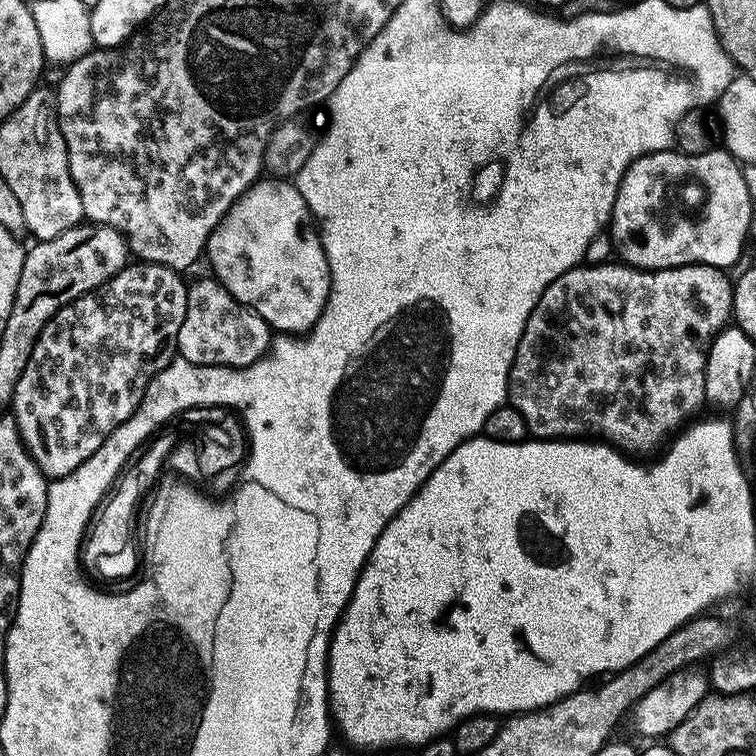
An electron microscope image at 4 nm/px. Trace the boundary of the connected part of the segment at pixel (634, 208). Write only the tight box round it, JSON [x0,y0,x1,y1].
[610,146,754,270]

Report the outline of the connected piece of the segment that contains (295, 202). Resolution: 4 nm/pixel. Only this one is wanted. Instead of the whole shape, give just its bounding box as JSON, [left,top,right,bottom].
[206,178,332,334]

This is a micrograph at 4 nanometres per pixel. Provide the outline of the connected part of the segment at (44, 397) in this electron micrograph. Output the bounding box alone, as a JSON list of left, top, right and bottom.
[11,262,188,477]

